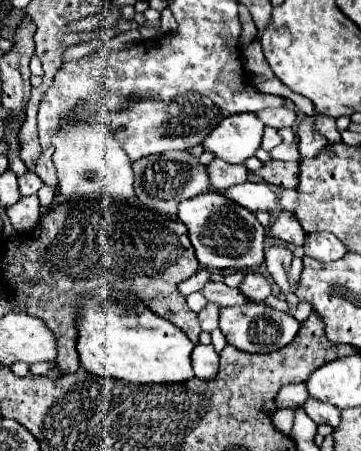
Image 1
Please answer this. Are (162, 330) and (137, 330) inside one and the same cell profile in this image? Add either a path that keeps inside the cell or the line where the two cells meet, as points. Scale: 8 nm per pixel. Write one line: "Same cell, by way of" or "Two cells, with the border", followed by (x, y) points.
Same cell, by way of (159, 332)

